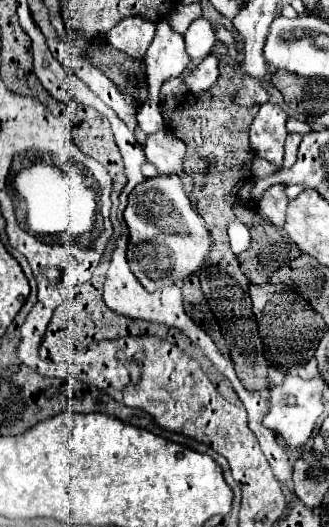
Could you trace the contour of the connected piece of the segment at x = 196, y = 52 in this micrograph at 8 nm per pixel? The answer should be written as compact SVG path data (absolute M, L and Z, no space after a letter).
M203 17L195 19L189 25L189 29L185 31L185 45L187 45L187 51L189 51L189 55L191 55L195 65L199 61L203 61L203 57L209 53L209 49L213 47L215 41L217 41L217 37L213 33L213 27Z

